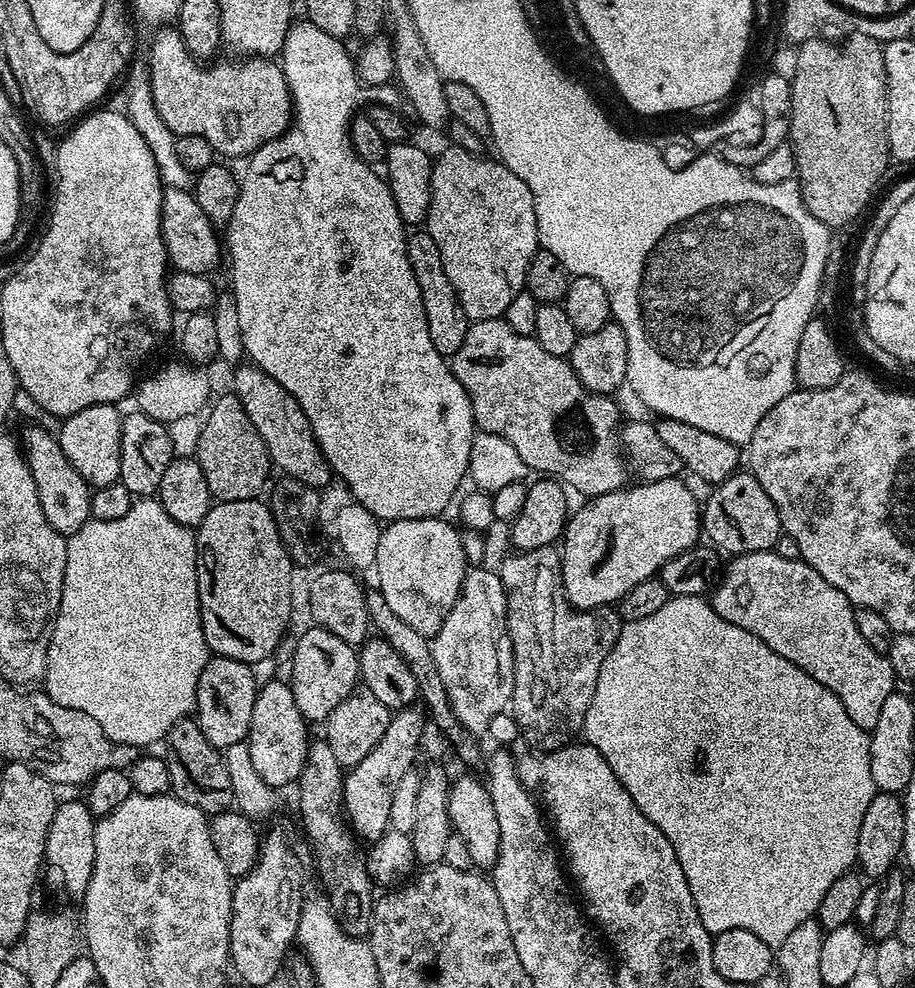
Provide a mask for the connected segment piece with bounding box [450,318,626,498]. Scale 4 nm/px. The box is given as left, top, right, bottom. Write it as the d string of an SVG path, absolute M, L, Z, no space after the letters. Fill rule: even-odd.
M503 318L469 323L462 346L450 358L450 367L458 382L462 382L468 391L475 427L480 432L500 435L510 442L533 473L540 472L536 474L555 478L573 493L581 492L584 498L610 494L625 487L626 461L618 435L622 419L619 406L612 401L615 399L611 395L600 396L596 392L588 392L580 385L571 363L565 357L546 354L535 335L523 336L510 330ZM575 408L576 428L560 428Z

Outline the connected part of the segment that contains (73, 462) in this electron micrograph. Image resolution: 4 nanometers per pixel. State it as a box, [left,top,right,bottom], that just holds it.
[58,404,122,488]

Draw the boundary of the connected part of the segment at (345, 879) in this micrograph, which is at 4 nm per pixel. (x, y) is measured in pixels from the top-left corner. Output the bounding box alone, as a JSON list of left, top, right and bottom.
[298,739,374,938]

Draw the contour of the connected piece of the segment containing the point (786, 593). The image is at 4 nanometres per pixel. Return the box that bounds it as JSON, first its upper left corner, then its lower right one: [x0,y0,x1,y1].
[710,550,894,733]

